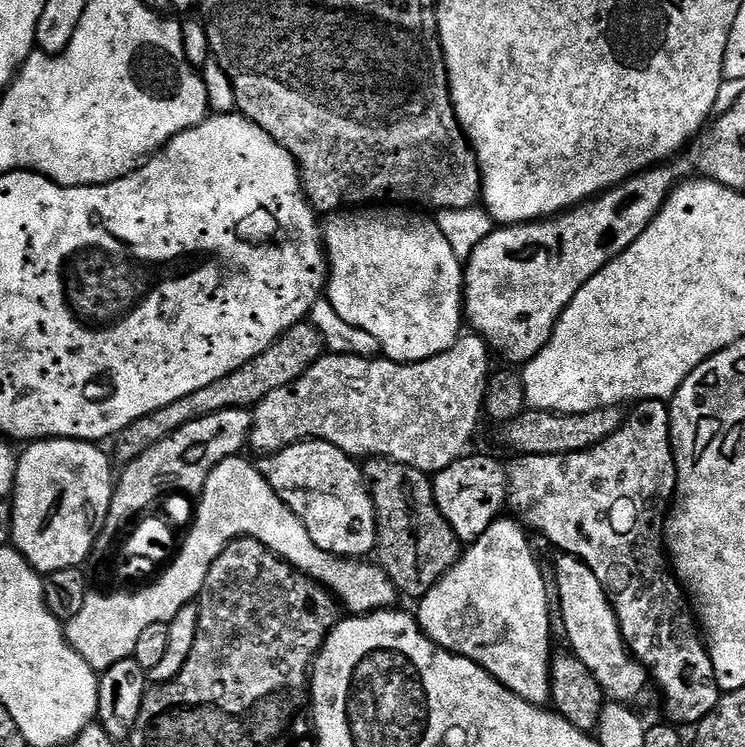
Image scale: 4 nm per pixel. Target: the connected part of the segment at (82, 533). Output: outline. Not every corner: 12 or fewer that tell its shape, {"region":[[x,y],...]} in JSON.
{"region":[[87,440],[21,451],[12,544],[79,568],[106,522],[113,461]]}

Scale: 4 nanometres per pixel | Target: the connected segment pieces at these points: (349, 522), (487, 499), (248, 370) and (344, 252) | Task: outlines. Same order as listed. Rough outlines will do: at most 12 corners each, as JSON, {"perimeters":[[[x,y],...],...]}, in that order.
{"perimeters":[[[325,440],[260,473],[318,550],[368,558],[376,511],[361,465]],[[669,405],[610,438],[431,477],[472,544],[509,504],[602,582],[667,719],[718,706],[670,567]],[[295,324],[246,366],[164,404],[114,437],[121,465],[186,422],[255,409],[303,381],[324,336]],[[400,206],[322,224],[326,299],[400,364],[460,339],[464,269]]]}

